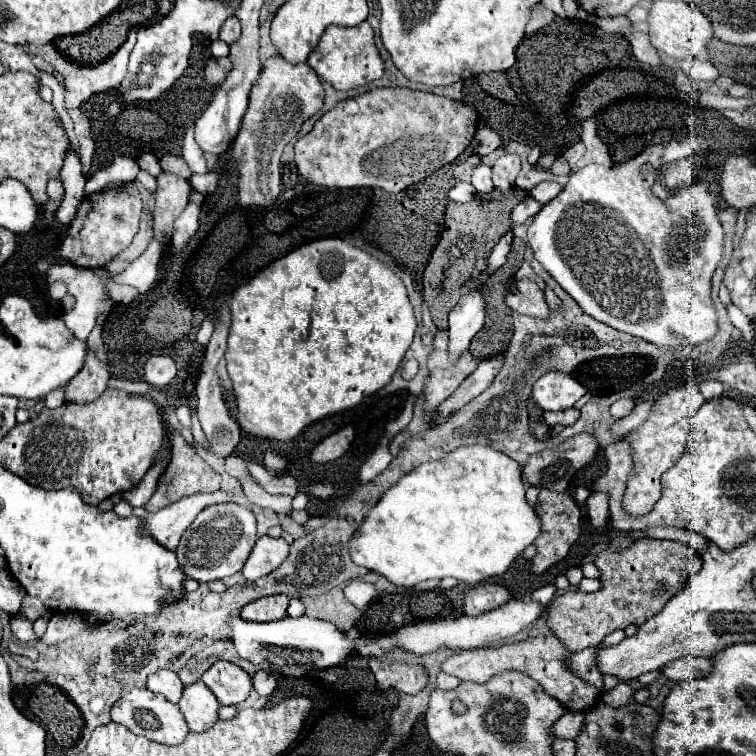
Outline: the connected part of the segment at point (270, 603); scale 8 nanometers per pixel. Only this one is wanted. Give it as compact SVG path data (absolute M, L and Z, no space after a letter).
M287 595L263 597L263 599L257 599L257 601L251 601L249 605L245 605L241 609L241 617L247 621L257 621L257 623L279 621L279 619L287 617L287 605L289 605Z

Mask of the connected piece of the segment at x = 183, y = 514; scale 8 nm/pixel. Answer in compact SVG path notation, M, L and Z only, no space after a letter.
M223 491L185 497L177 503L171 503L169 507L159 509L157 513L143 517L143 531L147 531L151 539L159 541L159 545L167 549L175 549L183 531L189 527L189 523L195 519L199 511L203 511L211 503L225 503L225 501L233 501L233 499Z

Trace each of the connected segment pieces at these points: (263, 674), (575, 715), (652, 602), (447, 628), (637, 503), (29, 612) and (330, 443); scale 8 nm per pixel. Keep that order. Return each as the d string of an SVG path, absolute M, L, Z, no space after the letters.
M257 671L253 675L253 689L263 697L269 697L273 693L275 685L277 685L277 677L269 671Z
M565 711L565 715L561 715L553 727L553 739L575 739L579 735L583 727L583 713L581 711Z
M639 539L625 553L611 553L609 549L601 551L595 565L601 571L601 591L567 591L555 597L547 611L547 625L571 653L597 647L603 637L615 629L625 629L631 623L645 623L687 585L691 575L701 569L701 557L677 541Z
M511 599L503 607L491 609L487 613L475 615L475 617L463 615L461 619L437 619L437 621L423 621L423 623L415 623L415 625L405 625L405 627L399 627L397 631L381 637L377 643L379 643L379 647L383 651L391 651L391 649L399 647L399 649L409 651L413 655L435 653L441 647L449 647L449 649L479 649L479 647L485 647L485 645L491 645L491 643L507 641L509 637L517 635L521 629L527 629L545 611L547 611L547 607L537 603L537 601Z
M688 381L684 385L667 389L663 395L655 399L649 417L625 437L629 441L631 457L635 463L623 495L623 509L629 515L635 517L647 515L653 509L653 505L659 501L661 495L659 477L683 455L685 443L689 439L689 419L695 415L695 411L699 411L703 401L705 397L701 395L699 385L693 382Z
M29 595L23 598L20 611L33 622L43 615L50 619L54 614L54 612L46 608L38 598Z
M351 425L341 427L339 431L331 433L323 441L319 441L309 457L315 463L329 463L333 459L339 459L341 455L347 453L347 449L351 447L353 439L355 439L355 429Z

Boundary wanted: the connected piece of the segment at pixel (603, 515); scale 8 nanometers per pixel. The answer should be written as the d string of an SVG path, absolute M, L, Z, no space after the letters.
M591 493L587 499L587 519L593 529L605 527L609 521L609 505L605 493Z

